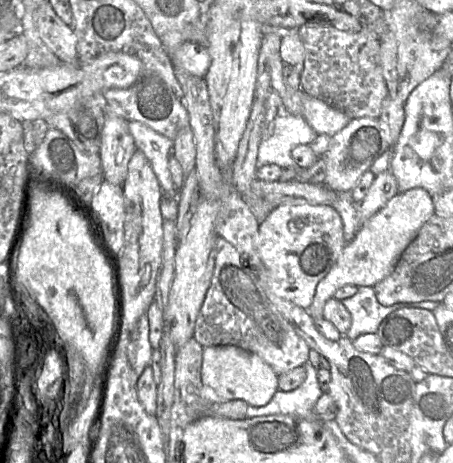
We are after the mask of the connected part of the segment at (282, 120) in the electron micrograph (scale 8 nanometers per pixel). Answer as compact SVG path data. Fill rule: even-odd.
M272 91L265 102L266 115L262 140L259 145L257 165L258 168L268 164L275 164L283 169L293 169L296 173L300 168L292 159L291 151L300 144L314 142L318 135L300 115L293 115L286 109L283 100L276 91Z

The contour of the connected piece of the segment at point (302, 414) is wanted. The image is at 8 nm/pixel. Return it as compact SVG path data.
M307 361L303 367L306 370L306 379L302 385L290 392L278 389L265 406L249 406L245 419L269 415L290 415L306 420L319 420L314 408L324 393L319 386L316 369L310 361Z

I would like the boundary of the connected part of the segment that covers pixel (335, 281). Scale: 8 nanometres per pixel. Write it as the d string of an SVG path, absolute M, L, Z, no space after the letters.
M412 188L394 196L382 209L365 221L354 238L345 244L336 263L318 283L312 304L307 309L312 320L319 319L326 301L344 285L371 286L394 270L402 253L417 236L424 223L435 214L433 196L423 188Z

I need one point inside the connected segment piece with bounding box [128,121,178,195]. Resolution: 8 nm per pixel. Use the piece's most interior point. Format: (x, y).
(157, 148)

